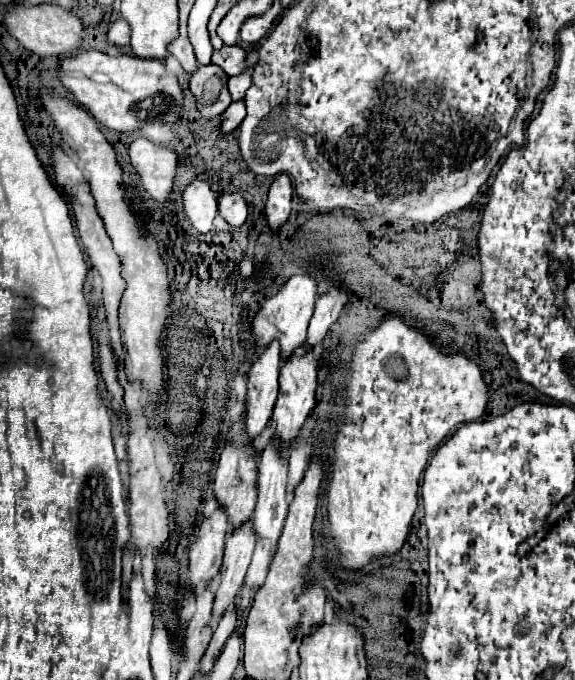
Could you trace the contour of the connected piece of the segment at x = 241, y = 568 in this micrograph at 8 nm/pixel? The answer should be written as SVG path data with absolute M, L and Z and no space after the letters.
M251 522L243 524L243 528L233 530L233 534L225 540L225 556L223 556L223 566L217 578L211 626L217 624L219 618L227 612L227 608L235 602L235 596L249 568L253 548L255 548L255 532L251 528Z

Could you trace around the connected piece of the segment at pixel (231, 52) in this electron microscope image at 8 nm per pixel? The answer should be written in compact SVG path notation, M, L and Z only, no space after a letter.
M223 46L213 52L211 64L217 64L223 72L229 72L229 76L241 74L245 72L245 52L239 46Z

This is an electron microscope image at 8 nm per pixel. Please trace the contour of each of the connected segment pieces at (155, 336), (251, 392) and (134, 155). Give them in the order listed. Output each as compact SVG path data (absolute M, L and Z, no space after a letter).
M43 92L43 102L47 112L53 116L61 138L75 150L85 176L89 178L91 192L97 202L99 216L105 222L107 234L113 240L117 256L123 256L121 276L127 284L125 294L119 306L119 324L121 324L121 342L125 348L125 374L129 380L141 380L153 396L163 388L163 354L161 354L161 336L165 330L167 308L169 308L169 278L167 268L159 256L155 238L139 224L135 212L125 196L121 186L123 170L115 158L113 146L105 140L93 116L67 98L55 98L53 92Z
M271 342L271 346L251 364L245 396L245 434L249 440L259 436L271 418L279 392L279 368L281 354L277 342Z
M137 138L129 148L129 156L133 168L141 176L145 190L151 194L153 200L163 204L173 188L177 154L145 138Z

